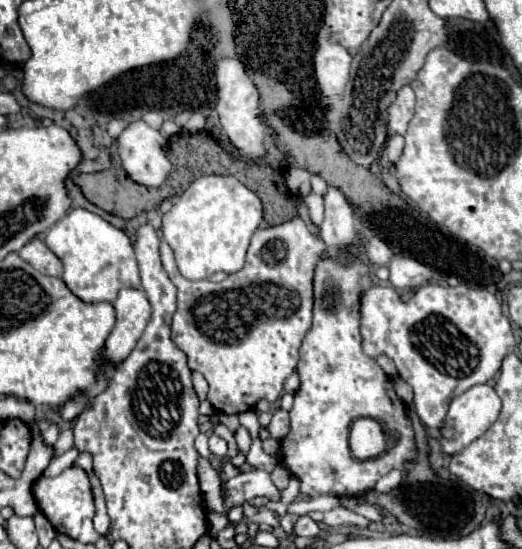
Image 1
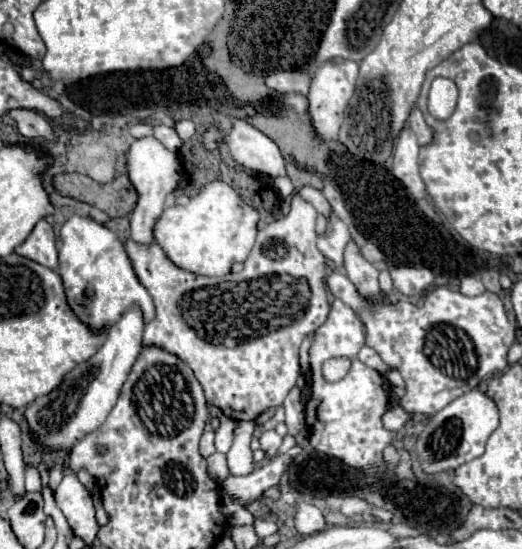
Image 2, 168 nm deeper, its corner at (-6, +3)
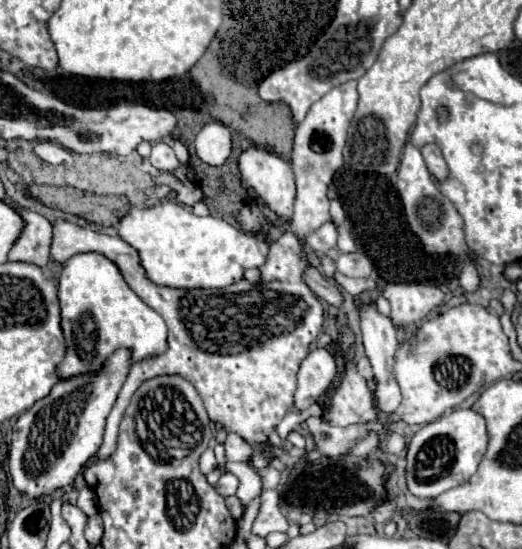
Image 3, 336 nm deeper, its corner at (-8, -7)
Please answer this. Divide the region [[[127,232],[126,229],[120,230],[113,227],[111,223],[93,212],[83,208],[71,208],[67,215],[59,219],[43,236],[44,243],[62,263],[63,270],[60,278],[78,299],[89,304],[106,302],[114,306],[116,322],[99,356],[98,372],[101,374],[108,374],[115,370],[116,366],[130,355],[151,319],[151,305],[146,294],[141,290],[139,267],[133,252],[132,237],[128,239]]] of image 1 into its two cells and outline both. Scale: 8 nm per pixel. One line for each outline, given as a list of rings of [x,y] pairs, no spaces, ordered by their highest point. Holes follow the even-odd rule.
[[[71,208],[67,215],[45,232],[43,240],[60,259],[63,266],[60,278],[78,299],[89,304],[114,304],[122,289],[141,289],[132,237],[128,239],[127,232],[126,229],[113,227],[93,212]]]
[[[122,289],[113,306],[116,322],[99,356],[101,374],[115,370],[130,355],[151,319],[151,305],[141,289]]]

